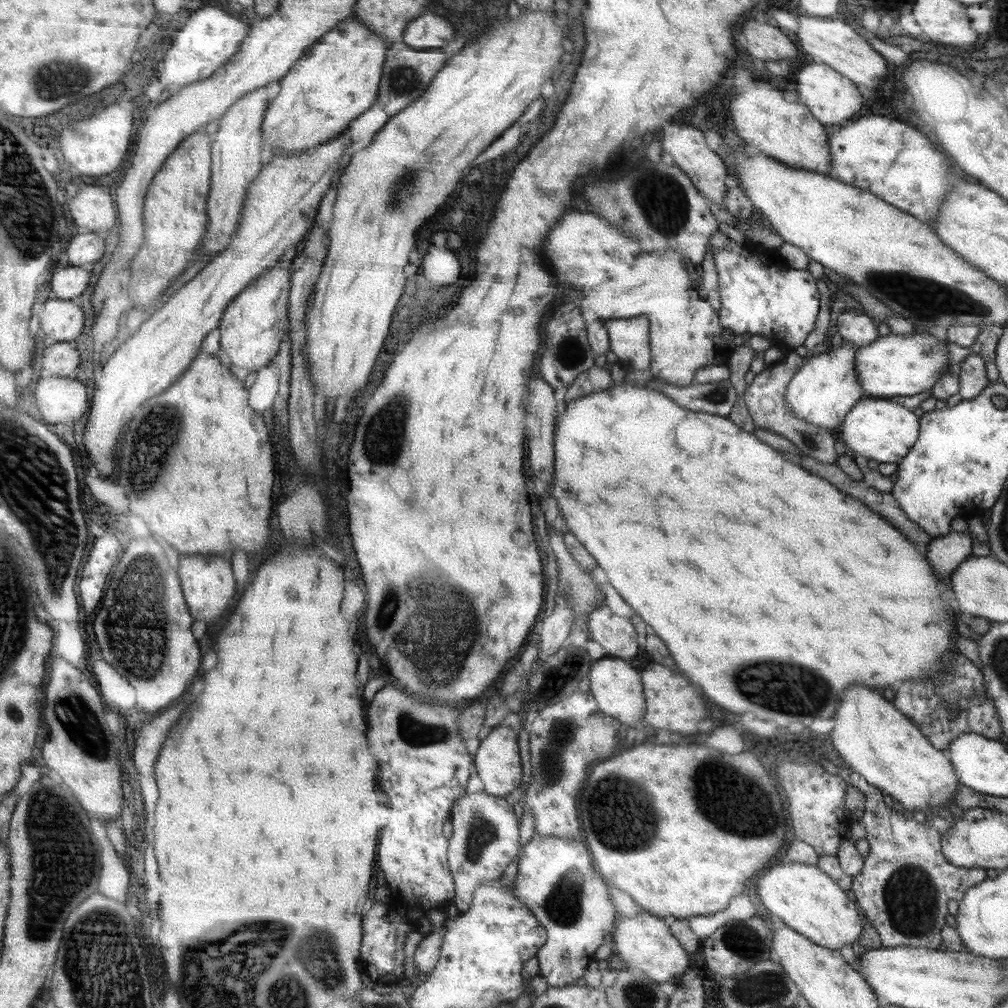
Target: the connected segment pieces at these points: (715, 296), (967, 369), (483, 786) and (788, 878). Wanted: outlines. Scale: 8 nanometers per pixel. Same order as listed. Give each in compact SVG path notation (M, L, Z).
M715 232L713 236L711 236L711 246L707 248L707 258L703 260L703 270L705 270L705 274L703 274L703 290L707 292L707 302L719 312L719 308L721 308L721 296L719 296L719 268L715 266L715 254L723 248L723 246L727 246L727 244L731 244L731 240L723 234L723 232Z
M969 354L963 358L963 362L957 366L959 376L959 396L961 400L973 400L981 394L983 388L989 386L987 370L983 360L977 354Z
M495 726L479 744L475 756L473 756L473 770L475 770L475 782L467 784L467 792L489 792L493 796L505 798L513 790L523 786L523 764L521 764L521 750L519 750L519 738L517 728L511 726Z
M773 862L757 876L753 892L759 894L759 900L769 914L781 918L785 926L803 934L815 946L825 950L841 950L847 944L853 946L861 938L863 918L857 902L851 902L845 892L831 878L827 878L827 874L821 874L817 866Z

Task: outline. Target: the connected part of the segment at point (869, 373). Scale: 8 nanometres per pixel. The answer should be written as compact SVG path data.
M913 332L909 336L887 334L875 338L871 344L857 348L855 352L855 372L863 388L863 396L915 396L925 390L931 390L935 382L951 372L949 370L949 354L947 344L939 342L931 334Z

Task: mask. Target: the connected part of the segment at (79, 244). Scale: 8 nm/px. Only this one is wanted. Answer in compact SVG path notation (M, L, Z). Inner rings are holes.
M79 234L67 244L69 264L71 266L83 266L89 262L99 262L103 254L107 252L105 240L99 234Z

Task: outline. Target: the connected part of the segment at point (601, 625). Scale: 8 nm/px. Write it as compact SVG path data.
M605 604L599 606L589 616L587 626L589 626L589 638L599 642L607 652L607 656L631 662L641 650L635 624L629 618L617 616L611 606Z

